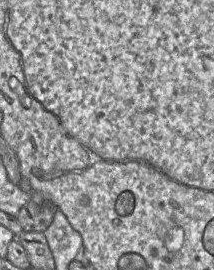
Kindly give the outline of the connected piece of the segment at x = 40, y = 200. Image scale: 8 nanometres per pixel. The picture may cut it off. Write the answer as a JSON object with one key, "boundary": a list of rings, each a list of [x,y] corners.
{"boundary":[[[32,191],[31,198],[18,212],[16,219],[24,232],[42,232],[53,221],[57,207],[41,192]]]}

